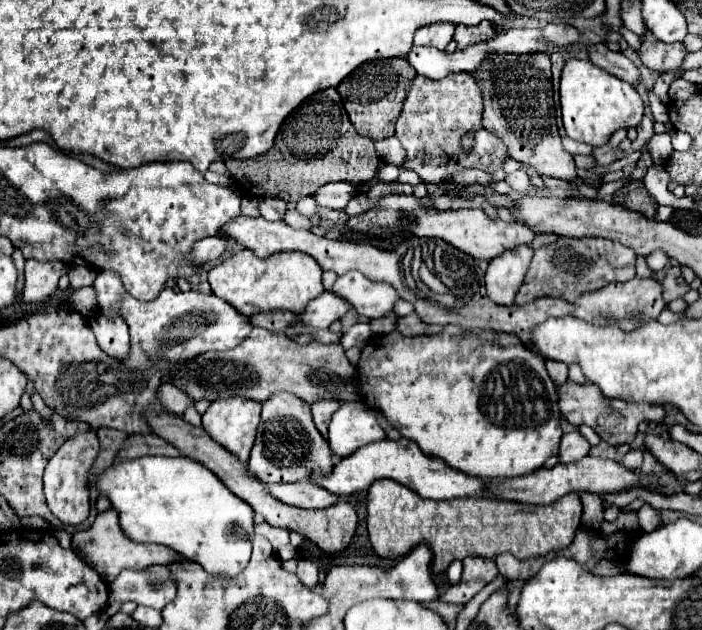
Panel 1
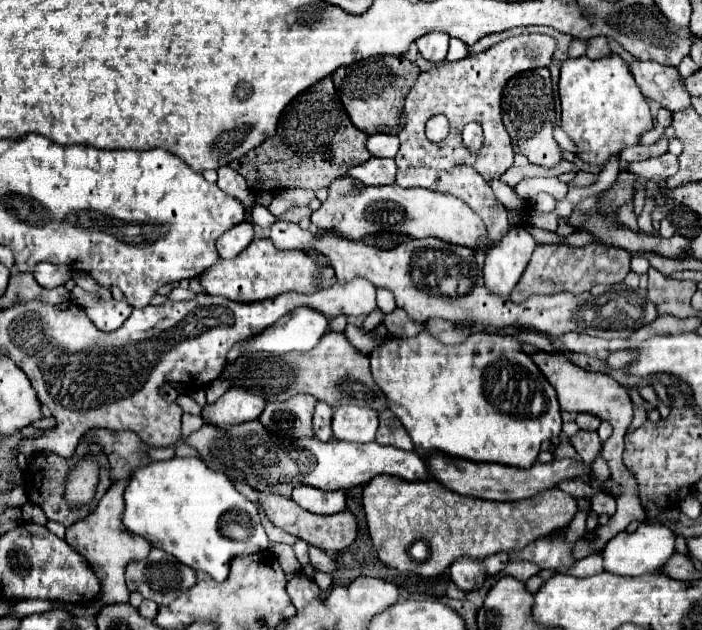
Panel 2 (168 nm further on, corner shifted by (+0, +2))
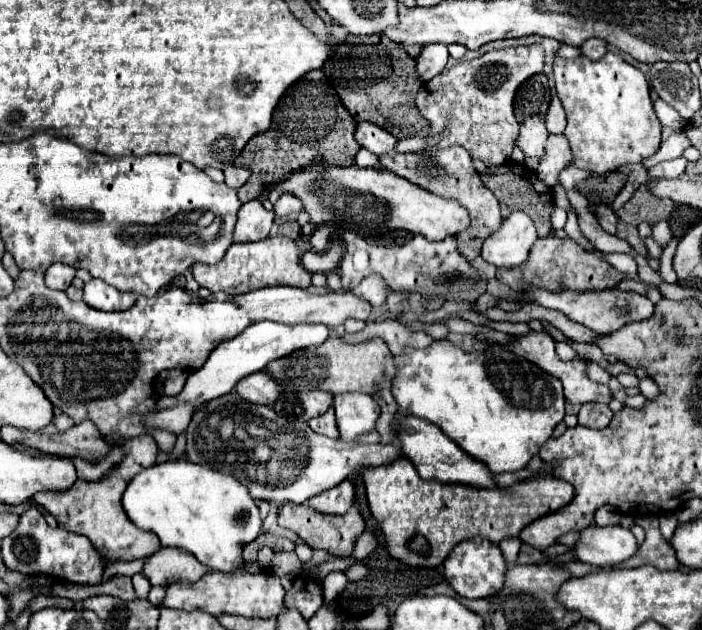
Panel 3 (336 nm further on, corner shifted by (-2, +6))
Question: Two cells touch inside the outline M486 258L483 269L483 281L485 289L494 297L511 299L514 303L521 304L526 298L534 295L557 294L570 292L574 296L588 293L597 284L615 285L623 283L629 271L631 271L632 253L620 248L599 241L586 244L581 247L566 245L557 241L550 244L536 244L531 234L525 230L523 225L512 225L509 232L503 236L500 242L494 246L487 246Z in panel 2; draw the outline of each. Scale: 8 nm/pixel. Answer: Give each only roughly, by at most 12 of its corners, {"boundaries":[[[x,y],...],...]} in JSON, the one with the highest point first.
{"boundaries":[[[523,225],[487,246],[485,289],[510,299],[537,246]],[[599,241],[538,244],[510,299],[623,283],[632,255]]]}

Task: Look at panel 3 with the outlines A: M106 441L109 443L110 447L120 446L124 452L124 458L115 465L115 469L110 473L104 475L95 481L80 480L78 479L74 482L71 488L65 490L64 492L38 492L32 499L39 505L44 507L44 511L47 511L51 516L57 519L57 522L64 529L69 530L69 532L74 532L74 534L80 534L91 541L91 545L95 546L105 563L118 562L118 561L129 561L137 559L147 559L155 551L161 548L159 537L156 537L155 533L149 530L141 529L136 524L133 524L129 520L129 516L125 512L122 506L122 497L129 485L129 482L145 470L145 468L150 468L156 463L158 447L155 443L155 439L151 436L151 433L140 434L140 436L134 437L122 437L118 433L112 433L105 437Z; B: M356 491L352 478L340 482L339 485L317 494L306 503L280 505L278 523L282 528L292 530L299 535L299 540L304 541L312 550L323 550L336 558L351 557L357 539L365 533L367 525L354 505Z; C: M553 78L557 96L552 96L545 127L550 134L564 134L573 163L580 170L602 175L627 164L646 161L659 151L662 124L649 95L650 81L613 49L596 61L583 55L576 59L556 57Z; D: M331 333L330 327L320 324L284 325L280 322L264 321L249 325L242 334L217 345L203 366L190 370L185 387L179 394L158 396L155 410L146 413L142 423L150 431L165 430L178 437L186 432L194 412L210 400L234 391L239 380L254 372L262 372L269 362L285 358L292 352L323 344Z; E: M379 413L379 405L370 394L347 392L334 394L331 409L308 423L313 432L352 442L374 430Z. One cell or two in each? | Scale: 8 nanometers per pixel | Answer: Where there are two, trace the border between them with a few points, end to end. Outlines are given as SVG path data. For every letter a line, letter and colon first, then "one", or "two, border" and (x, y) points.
A: one
B: two, border (306, 504), (323, 513), (331, 514), (342, 514), (354, 505)
C: two, border (557, 96), (566, 117), (566, 124), (562, 133)
D: one
E: two, border (331, 409), (333, 410), (336, 428), (340, 436)

